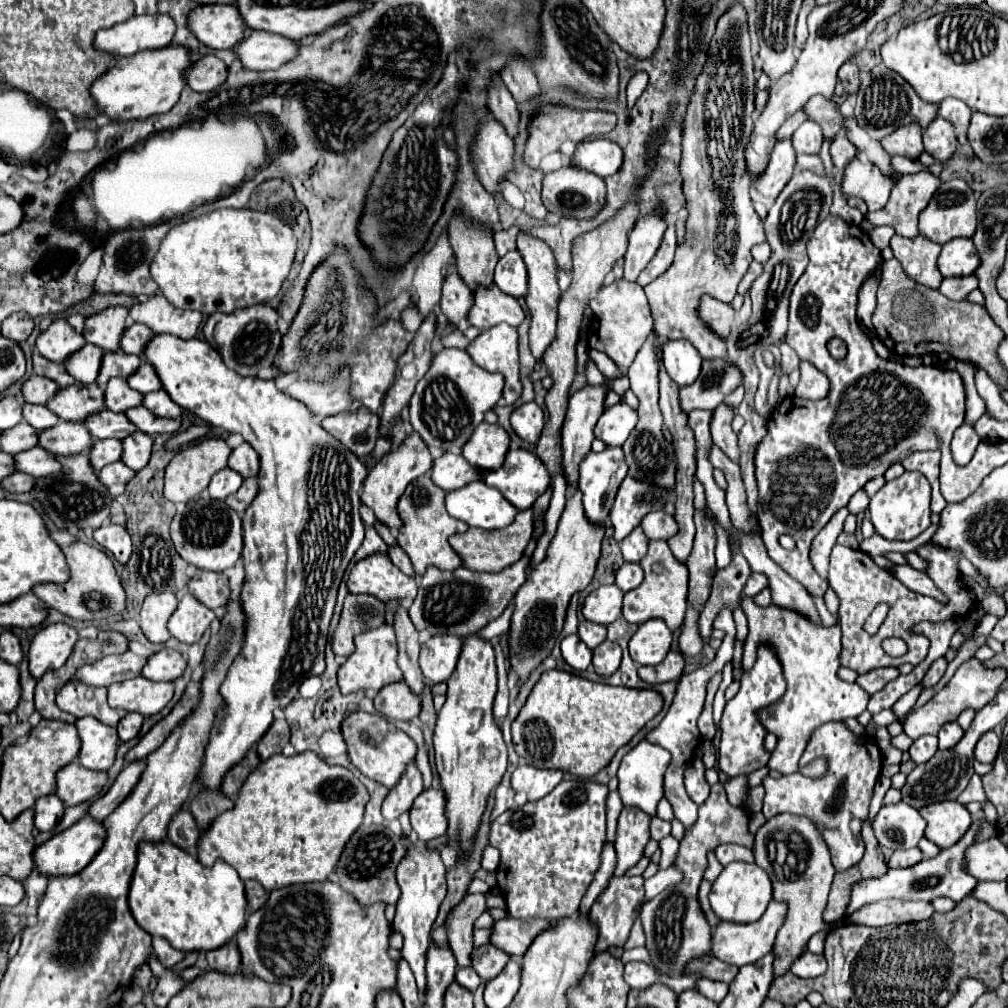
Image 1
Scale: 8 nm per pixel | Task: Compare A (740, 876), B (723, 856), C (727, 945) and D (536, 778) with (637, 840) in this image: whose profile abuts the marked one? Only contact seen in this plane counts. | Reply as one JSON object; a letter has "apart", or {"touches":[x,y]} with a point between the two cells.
{"A":"apart","B":"apart","C":"apart","D":"apart"}

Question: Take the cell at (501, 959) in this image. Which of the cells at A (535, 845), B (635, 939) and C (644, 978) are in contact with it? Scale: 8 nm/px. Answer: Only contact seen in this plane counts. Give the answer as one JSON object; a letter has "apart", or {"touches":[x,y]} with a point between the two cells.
{"A":"apart","B":"apart","C":"apart"}

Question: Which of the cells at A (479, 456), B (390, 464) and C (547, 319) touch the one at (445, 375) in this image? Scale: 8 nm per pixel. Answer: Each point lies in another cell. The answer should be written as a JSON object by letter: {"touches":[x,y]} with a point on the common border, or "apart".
{"A":{"touches":[469,437]},"B":{"touches":[421,438]},"C":"apart"}

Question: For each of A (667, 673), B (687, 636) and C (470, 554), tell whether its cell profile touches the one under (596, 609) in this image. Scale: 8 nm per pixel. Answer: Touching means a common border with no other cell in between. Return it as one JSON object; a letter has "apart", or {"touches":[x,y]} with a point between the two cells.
{"A":"apart","B":"apart","C":"apart"}

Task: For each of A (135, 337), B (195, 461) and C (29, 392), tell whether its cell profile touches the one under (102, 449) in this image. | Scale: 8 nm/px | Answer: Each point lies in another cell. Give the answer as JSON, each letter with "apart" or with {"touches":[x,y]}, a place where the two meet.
{"A":"apart","B":"apart","C":"apart"}

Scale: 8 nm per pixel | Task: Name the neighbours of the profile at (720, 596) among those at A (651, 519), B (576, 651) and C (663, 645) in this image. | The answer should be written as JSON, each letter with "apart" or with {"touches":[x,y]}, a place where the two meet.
{"A":"apart","B":"apart","C":"apart"}

